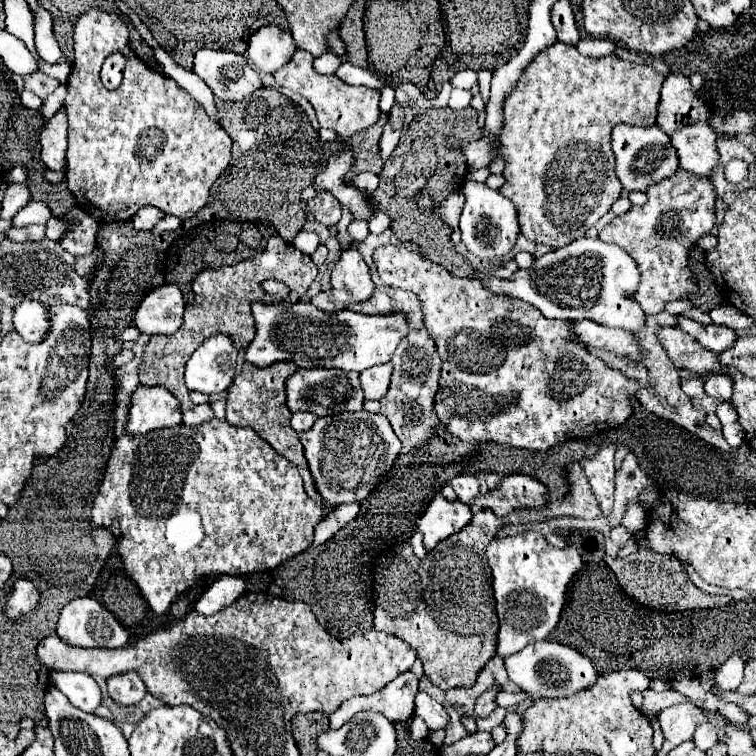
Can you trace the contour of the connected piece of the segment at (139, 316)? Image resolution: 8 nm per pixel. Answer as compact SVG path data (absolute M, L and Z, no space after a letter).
M161 285L153 289L135 313L135 327L141 333L173 335L183 323L185 299L177 285Z

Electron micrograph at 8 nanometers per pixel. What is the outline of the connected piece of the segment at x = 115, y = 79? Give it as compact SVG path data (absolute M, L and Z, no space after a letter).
M121 51L111 53L106 58L100 71L101 81L106 89L115 90L119 87L123 79L125 63L127 63L127 57Z

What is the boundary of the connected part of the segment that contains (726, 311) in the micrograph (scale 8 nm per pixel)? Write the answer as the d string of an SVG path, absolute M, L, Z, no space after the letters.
M719 305L709 315L711 315L713 323L727 325L727 327L731 327L735 331L753 327L753 319L749 315L745 315L745 313L741 313L739 309L735 309L735 307L723 307L723 305Z

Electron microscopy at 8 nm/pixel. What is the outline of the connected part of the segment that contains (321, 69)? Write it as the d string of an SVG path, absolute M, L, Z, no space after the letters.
M324 53L315 58L313 65L318 73L323 75L333 75L333 73L339 69L341 63L343 63L343 61L341 61L335 53Z

